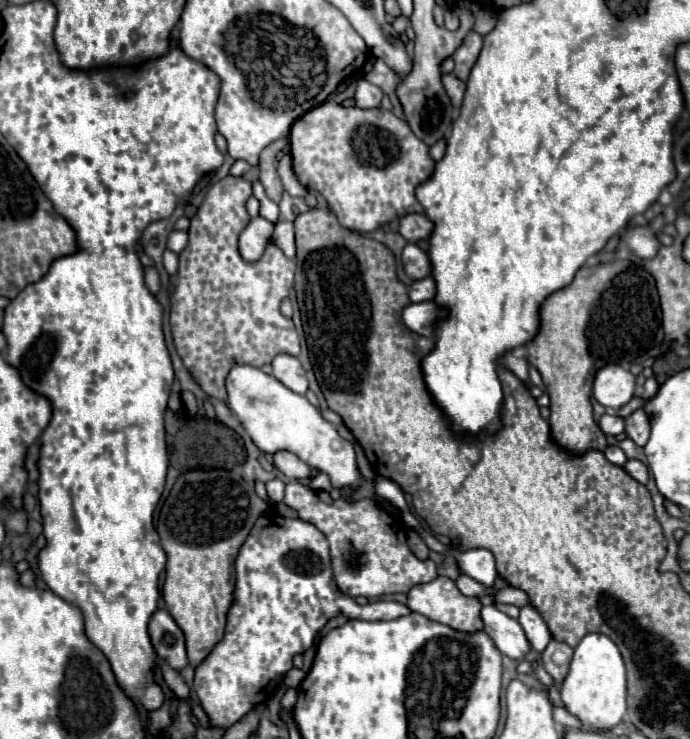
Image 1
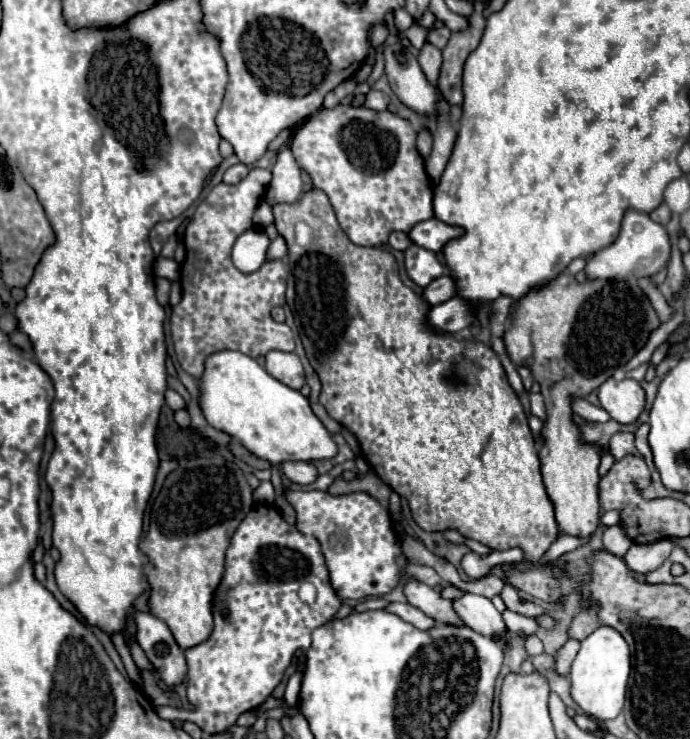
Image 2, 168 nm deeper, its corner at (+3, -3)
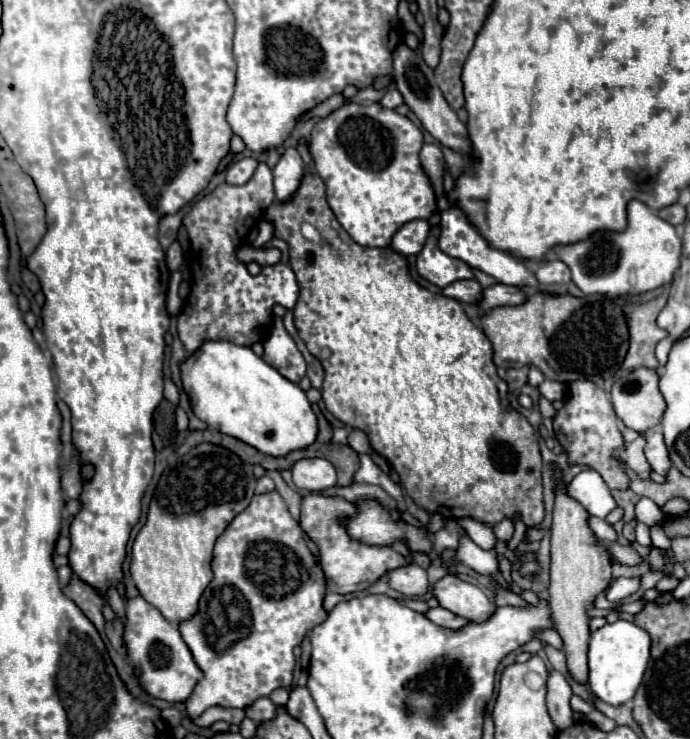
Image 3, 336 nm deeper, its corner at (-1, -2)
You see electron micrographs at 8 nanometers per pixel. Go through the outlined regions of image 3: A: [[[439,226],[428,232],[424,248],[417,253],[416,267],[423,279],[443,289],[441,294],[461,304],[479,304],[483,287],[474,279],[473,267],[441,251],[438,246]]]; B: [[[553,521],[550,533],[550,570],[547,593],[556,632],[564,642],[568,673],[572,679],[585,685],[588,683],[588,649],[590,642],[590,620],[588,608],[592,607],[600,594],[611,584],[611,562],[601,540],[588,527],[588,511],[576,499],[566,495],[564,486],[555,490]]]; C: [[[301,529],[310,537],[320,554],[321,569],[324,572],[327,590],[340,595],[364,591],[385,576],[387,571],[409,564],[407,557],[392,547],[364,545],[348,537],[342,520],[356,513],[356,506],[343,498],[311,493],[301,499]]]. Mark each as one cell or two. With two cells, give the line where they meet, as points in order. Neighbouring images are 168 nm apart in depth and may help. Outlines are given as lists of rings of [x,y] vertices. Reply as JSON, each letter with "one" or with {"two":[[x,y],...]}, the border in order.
{"A":{"two":[[473,279],[454,280],[443,290]]},"B":"one","C":"one"}

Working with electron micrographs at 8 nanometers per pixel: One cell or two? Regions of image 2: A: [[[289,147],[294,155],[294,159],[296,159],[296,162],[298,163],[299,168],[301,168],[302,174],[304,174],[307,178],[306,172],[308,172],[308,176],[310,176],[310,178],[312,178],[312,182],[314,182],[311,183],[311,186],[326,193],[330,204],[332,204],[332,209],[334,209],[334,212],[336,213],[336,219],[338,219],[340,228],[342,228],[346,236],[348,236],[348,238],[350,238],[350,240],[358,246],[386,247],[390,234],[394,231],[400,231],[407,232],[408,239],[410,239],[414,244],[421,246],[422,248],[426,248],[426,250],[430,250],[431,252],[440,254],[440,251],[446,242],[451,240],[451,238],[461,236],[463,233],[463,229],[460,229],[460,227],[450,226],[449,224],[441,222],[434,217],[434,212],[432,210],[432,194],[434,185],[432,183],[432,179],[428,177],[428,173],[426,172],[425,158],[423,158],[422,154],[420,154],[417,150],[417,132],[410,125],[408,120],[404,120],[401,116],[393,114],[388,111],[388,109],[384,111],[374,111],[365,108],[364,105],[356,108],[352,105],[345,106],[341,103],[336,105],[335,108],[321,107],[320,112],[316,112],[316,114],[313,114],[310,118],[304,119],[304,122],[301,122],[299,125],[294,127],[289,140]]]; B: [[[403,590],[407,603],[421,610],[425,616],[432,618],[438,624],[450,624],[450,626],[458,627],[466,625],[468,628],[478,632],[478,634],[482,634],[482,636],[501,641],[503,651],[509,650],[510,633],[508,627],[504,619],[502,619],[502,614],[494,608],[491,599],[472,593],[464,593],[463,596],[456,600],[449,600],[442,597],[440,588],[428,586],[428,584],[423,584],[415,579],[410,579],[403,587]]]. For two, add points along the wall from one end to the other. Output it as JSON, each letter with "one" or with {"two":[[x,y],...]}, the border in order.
{"A":{"two":[[433,217],[418,221],[407,232]]},"B":{"two":[[453,600],[453,608],[465,624]]}}

